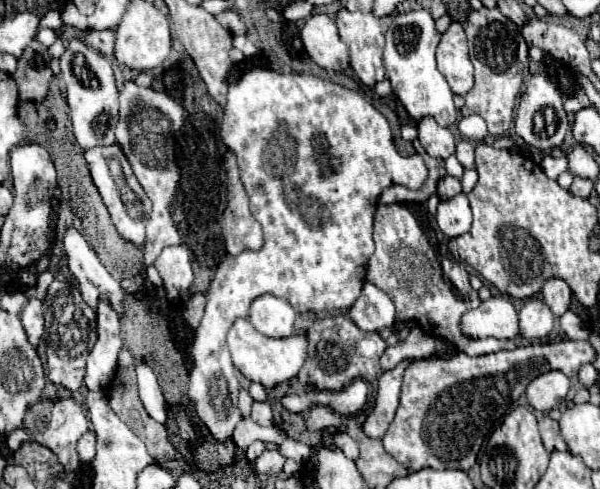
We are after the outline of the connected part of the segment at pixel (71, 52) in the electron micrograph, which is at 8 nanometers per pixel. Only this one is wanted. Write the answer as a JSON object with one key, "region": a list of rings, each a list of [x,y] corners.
{"region":[[[73,39],[69,41],[65,53],[61,55],[61,73],[67,83],[67,101],[71,107],[71,123],[77,143],[83,151],[97,145],[113,145],[113,131],[119,119],[117,103],[117,85],[113,77],[111,63],[97,51],[89,49],[85,43]]]}

